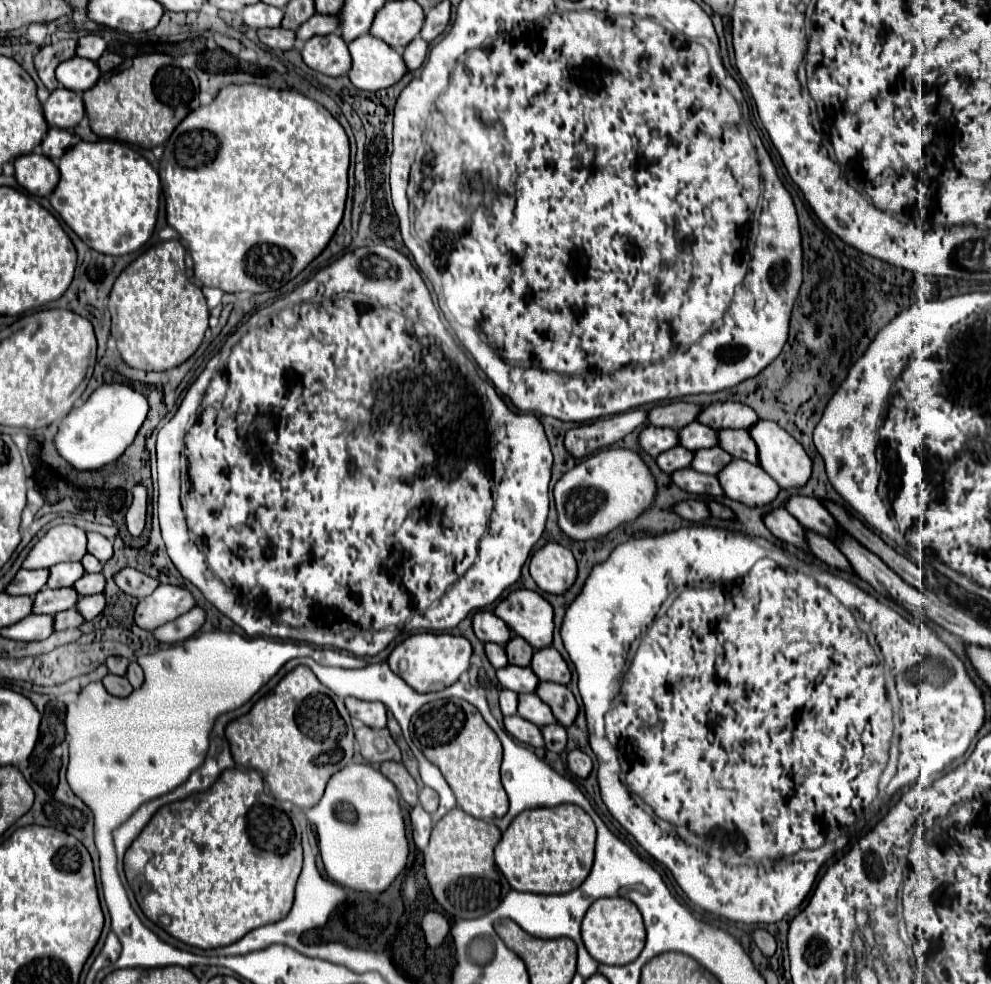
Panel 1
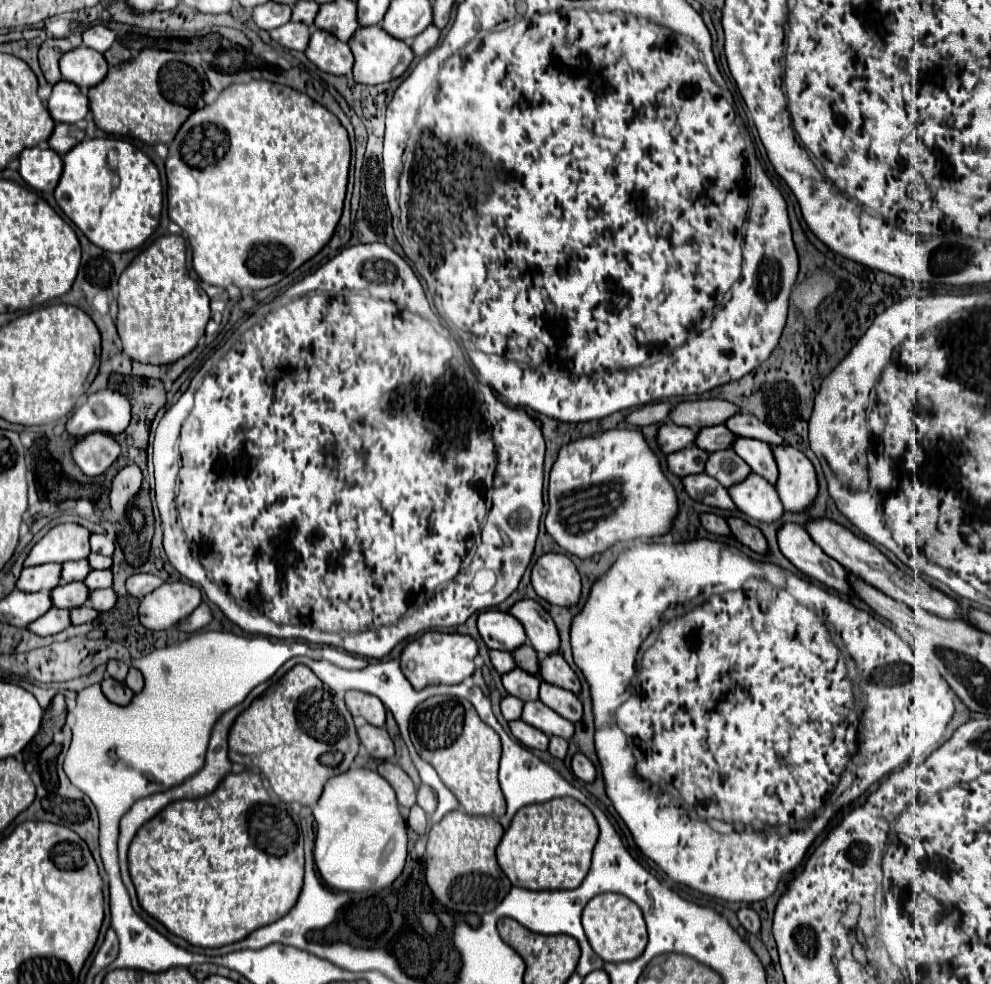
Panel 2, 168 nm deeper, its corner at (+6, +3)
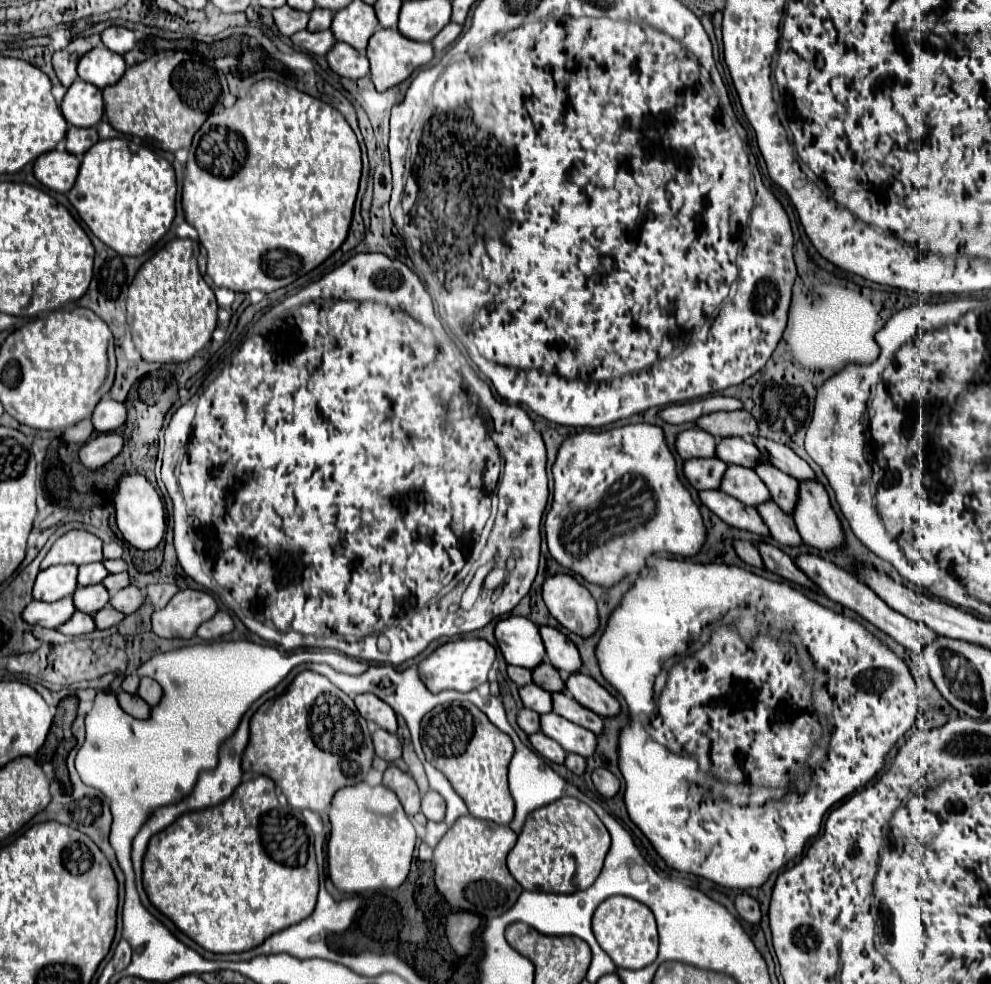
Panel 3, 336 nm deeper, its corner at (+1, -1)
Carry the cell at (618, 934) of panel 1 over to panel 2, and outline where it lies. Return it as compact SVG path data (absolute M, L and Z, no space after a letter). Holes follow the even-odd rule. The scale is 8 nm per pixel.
M598 894L594 896L582 912L582 926L592 950L604 962L626 962L638 958L646 948L646 924L640 908L622 894Z

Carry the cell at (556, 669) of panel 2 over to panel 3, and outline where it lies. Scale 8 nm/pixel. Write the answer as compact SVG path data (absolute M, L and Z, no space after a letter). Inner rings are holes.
M581 672L571 674L569 680L565 682L565 686L567 686L567 692L581 706L593 710L595 714L599 714L603 718L613 718L621 712L619 700L587 674L581 674Z

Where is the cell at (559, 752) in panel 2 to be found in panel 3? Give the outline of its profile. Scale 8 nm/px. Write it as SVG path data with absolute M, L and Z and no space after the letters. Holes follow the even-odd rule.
M567 754L565 766L567 766L567 768L573 772L573 774L577 774L577 776L583 776L583 772L585 772L585 766L587 766L587 760L585 760L585 758L581 758L579 754Z

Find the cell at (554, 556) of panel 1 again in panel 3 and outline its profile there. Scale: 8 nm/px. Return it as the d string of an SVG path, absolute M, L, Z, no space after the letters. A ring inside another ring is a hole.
M557 574L545 580L543 598L551 616L567 630L581 638L589 638L599 628L597 604L587 588L573 576Z

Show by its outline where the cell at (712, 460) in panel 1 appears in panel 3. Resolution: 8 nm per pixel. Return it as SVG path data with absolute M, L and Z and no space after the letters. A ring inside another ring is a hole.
M741 466L727 468L723 482L721 482L721 490L753 508L771 500L771 494L765 482L755 474L755 470L741 468Z

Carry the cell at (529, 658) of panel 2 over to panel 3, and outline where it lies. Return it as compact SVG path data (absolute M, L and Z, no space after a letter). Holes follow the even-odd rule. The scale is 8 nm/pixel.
M543 662L541 666L537 666L537 668L533 670L533 682L535 682L537 686L541 686L543 690L551 692L551 694L565 690L563 678L559 676L559 672L557 672L549 662Z

